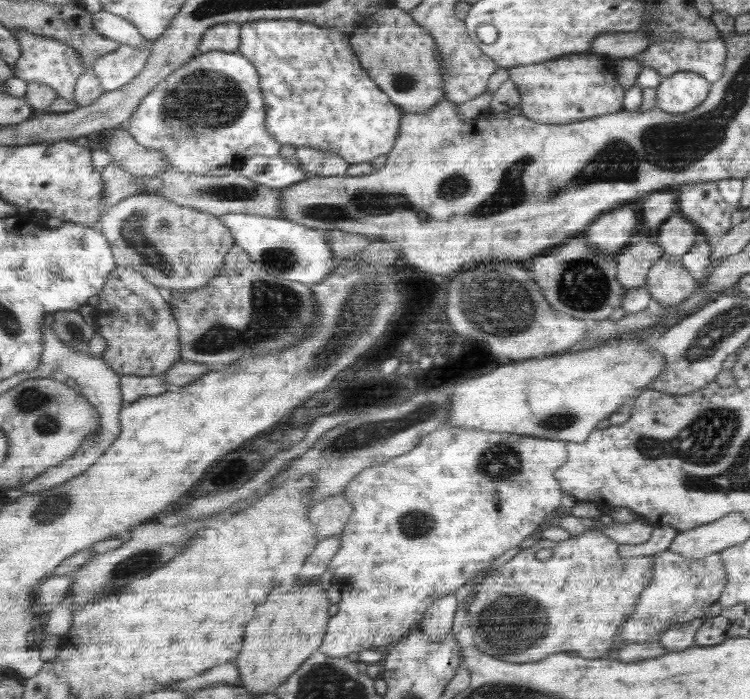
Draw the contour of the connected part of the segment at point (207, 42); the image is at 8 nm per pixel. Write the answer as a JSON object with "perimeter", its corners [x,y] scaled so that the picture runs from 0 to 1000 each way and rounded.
{"perimeter":[[[300,33],[275,46],[265,77],[280,73],[320,74],[324,60],[324,36],[321,33]]]}

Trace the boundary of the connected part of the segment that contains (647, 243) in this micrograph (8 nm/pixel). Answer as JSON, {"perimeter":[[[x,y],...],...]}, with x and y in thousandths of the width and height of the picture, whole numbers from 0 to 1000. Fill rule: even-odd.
{"perimeter":[[[864,339],[848,342],[820,368],[821,378],[825,378],[827,406],[839,413],[860,409],[869,376],[875,376],[885,362],[884,355],[871,342]]]}

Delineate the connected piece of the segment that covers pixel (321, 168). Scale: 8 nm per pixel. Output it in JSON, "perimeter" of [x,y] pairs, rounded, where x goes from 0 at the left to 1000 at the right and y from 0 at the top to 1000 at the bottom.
{"perimeter":[[[419,210],[395,212],[393,226],[405,245],[411,245],[413,253],[456,252],[467,237],[459,225],[443,217],[429,216]]]}

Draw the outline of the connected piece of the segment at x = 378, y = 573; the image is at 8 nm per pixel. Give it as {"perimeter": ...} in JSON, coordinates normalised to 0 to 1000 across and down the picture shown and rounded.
{"perimeter":[[[592,609],[589,614],[575,618],[563,628],[549,645],[536,652],[517,657],[512,664],[496,665],[489,672],[480,675],[457,700],[459,711],[472,722],[472,731],[465,741],[461,755],[452,764],[453,784],[439,804],[436,815],[448,821],[449,831],[456,841],[456,856],[452,861],[451,877],[443,881],[436,894],[436,907],[431,921],[424,930],[435,936],[437,941],[463,940],[469,933],[496,928],[500,924],[521,924],[536,917],[544,903],[561,898],[561,890],[571,870],[581,861],[581,857],[608,847],[613,838],[635,824],[639,815],[649,815],[672,790],[680,784],[693,781],[693,775],[712,764],[727,738],[741,728],[749,712],[748,695],[741,690],[740,675],[760,655],[760,647],[755,647],[756,635],[749,629],[725,628],[725,625],[708,625],[691,622],[683,618],[659,618],[640,614],[616,614],[616,611]]]}

